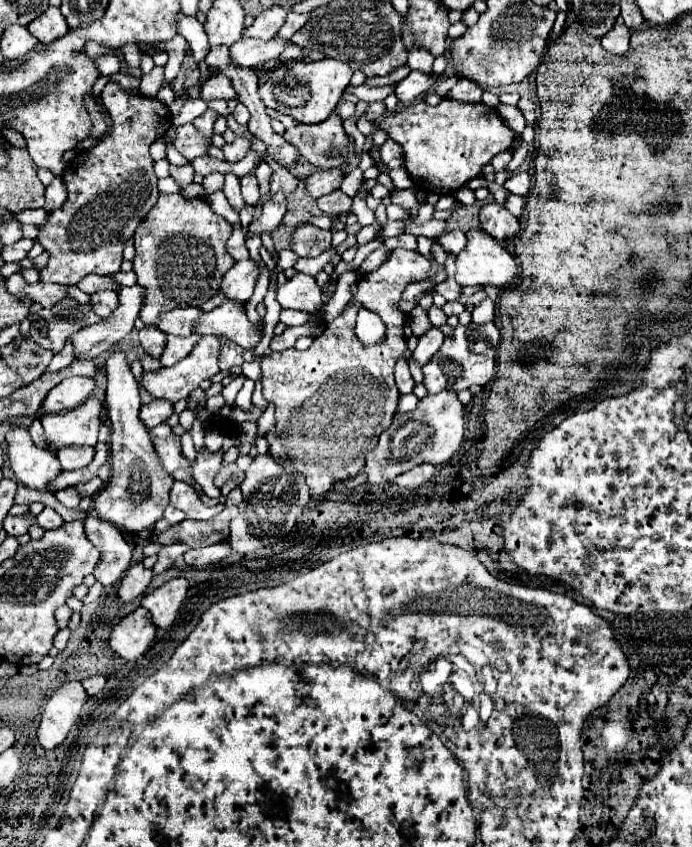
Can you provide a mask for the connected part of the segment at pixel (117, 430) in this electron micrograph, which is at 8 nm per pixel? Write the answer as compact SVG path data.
M111 351L105 361L107 371L107 393L105 405L111 421L111 479L99 493L95 501L95 511L103 521L117 525L121 531L141 531L153 529L163 509L169 505L169 491L173 487L173 477L159 463L155 449L151 445L149 431L139 423L139 389L137 381L129 369L129 361L123 351Z

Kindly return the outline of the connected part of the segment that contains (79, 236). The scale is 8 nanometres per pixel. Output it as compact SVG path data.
M107 83L101 99L113 119L113 131L99 145L79 153L63 173L67 201L59 211L49 211L45 223L39 225L37 241L49 253L41 281L77 285L89 273L117 273L125 243L159 197L149 145L157 139L157 129L167 133L171 127L167 105L153 97L129 95L117 83Z

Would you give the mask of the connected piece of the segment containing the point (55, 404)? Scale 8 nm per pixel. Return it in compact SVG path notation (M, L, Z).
M69 377L63 379L53 391L47 393L39 411L33 419L41 419L49 413L63 413L81 405L95 389L95 381L91 377Z

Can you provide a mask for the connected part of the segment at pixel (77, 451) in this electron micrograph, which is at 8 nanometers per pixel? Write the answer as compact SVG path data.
M61 447L57 451L63 469L83 469L93 461L93 455L93 447Z

